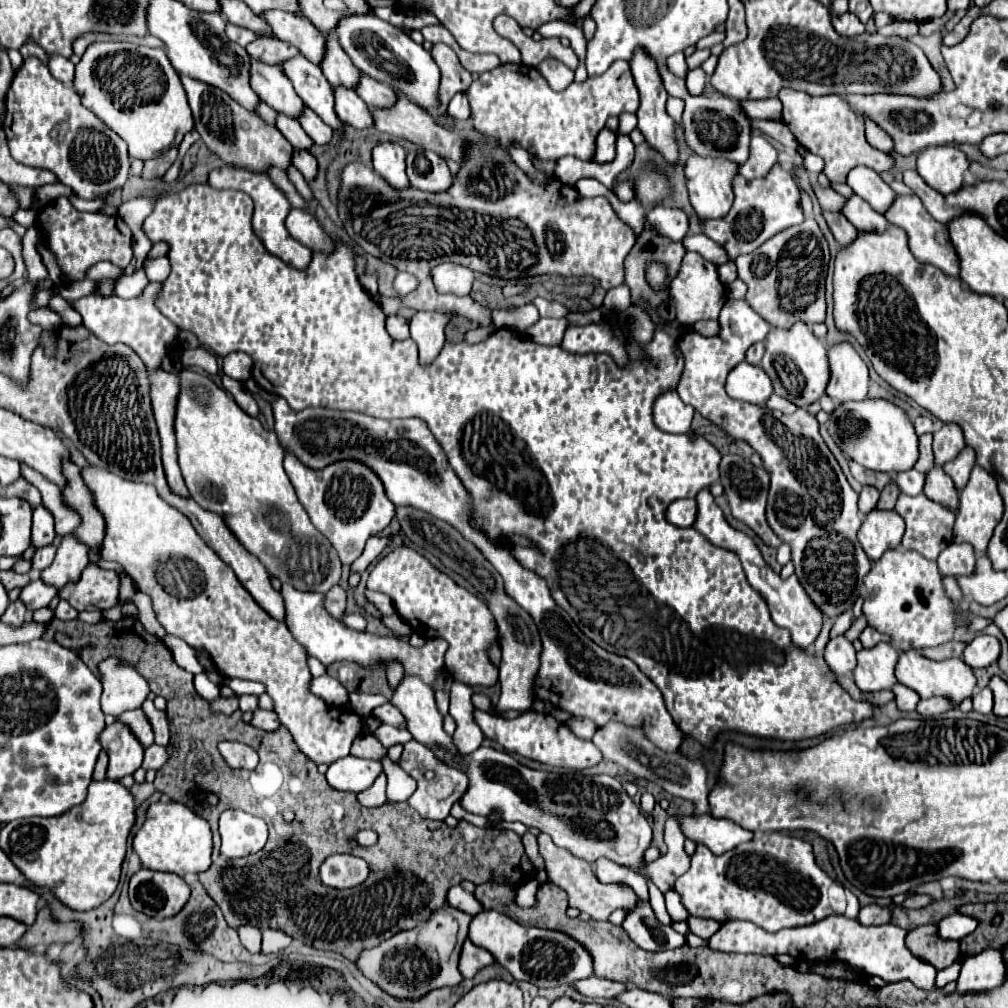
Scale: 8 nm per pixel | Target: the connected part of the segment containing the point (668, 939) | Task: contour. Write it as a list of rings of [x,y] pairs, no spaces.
[[[636,900],[636,906],[628,910],[622,928],[628,932],[632,942],[636,942],[642,950],[658,952],[658,950],[672,950],[686,944],[684,936],[674,932],[670,926],[664,926],[652,912],[648,902]]]

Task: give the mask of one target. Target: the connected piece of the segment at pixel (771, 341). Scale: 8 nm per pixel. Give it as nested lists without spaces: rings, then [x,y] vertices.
[[[796,322],[796,326],[792,326],[790,330],[770,330],[766,338],[766,354],[762,358],[762,368],[770,376],[774,392],[790,400],[798,408],[806,408],[812,402],[820,400],[830,378],[826,346],[812,334],[812,328],[804,322]]]

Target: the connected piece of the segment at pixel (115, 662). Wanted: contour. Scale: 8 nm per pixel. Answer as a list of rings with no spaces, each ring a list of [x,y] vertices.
[[[106,658],[100,662],[102,674],[102,710],[118,718],[126,710],[136,710],[146,700],[150,688],[134,666],[120,662],[118,658]]]

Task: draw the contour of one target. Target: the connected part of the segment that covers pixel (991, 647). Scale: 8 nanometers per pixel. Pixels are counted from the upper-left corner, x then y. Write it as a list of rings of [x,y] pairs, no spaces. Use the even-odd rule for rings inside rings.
[[[976,636],[964,650],[964,662],[970,668],[986,668],[1000,656],[1000,642],[994,636]]]

